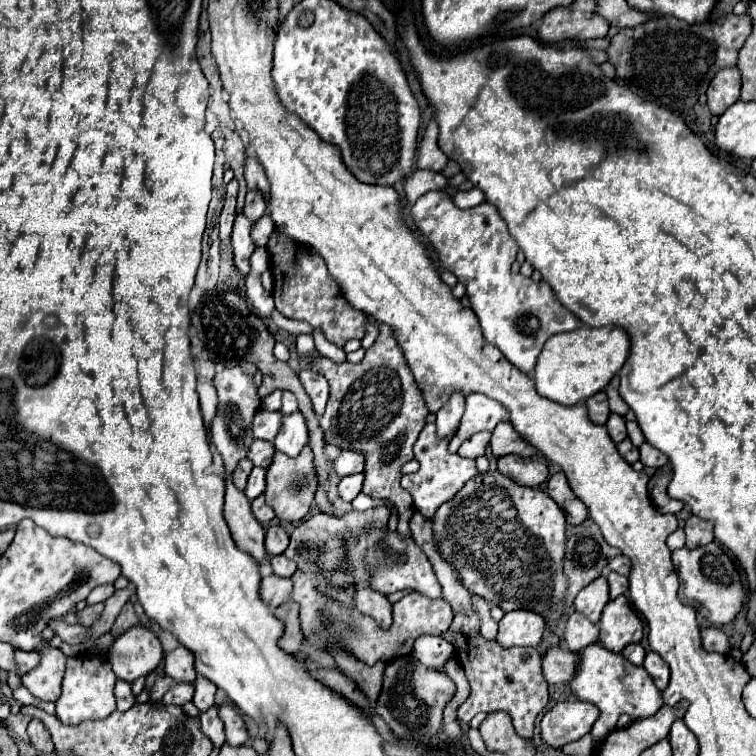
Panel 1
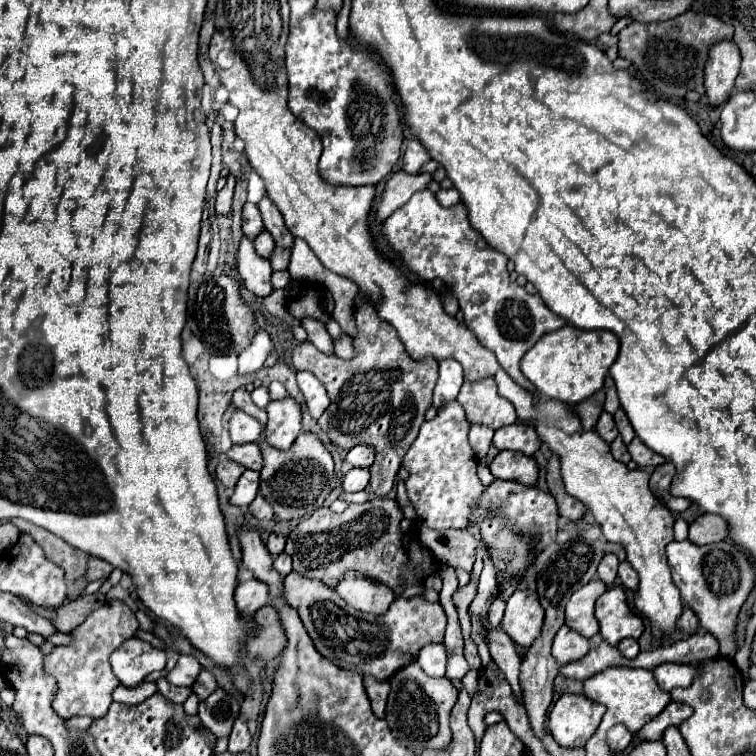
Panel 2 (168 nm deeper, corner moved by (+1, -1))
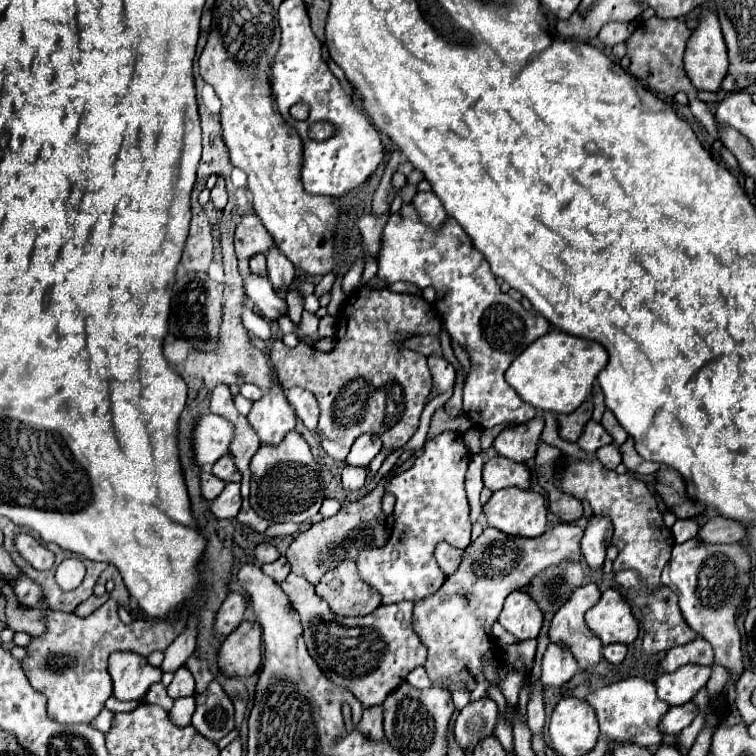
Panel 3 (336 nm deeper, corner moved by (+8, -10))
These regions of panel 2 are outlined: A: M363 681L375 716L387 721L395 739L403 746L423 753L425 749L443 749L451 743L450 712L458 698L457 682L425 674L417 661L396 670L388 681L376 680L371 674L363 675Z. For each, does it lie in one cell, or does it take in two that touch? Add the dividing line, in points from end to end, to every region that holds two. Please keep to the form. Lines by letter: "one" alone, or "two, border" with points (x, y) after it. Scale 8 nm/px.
A: two, border (388, 681), (389, 691), (385, 703), (384, 718)

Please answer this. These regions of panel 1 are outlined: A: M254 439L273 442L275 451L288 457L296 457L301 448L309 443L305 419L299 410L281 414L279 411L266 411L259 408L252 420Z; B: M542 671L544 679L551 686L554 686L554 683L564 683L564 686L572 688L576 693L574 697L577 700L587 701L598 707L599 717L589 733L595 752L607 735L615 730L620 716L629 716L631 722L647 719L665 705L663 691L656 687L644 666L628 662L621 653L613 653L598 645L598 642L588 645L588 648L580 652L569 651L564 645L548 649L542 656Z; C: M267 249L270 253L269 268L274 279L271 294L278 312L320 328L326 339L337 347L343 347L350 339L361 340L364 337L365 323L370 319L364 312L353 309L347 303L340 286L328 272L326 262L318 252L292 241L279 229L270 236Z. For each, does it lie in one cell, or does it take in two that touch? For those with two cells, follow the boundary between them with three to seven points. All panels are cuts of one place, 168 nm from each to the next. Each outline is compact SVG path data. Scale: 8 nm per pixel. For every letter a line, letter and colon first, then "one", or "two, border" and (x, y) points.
A: two, border (281, 414), (280, 426), (273, 442)
B: two, border (579, 652), (577, 668), (567, 686)
C: one

